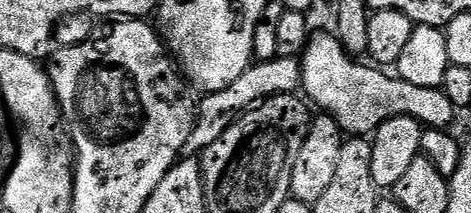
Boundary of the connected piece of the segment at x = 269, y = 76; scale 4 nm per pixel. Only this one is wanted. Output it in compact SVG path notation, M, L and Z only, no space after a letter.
M273 58L267 63L256 62L248 67L229 89L221 89L204 94L197 103L195 128L187 138L186 154L191 157L198 156L198 151L206 152L223 134L235 124L240 114L260 103L271 99L275 95L290 95L298 92L301 87L301 63L298 58L281 59Z

